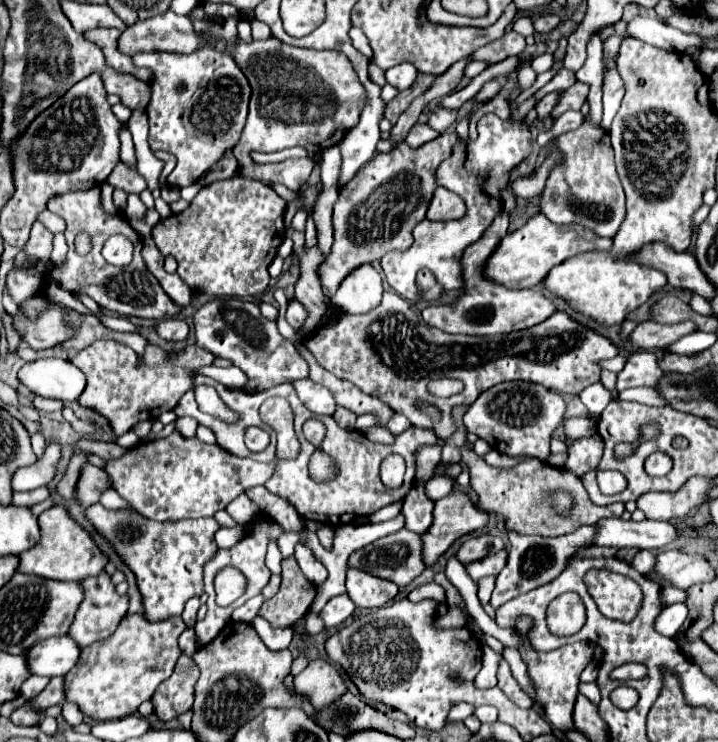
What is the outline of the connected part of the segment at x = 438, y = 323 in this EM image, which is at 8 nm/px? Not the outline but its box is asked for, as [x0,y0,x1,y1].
[423,211,555,335]

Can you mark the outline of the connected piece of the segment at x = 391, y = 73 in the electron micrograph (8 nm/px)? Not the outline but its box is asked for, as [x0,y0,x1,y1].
[387,63,417,89]

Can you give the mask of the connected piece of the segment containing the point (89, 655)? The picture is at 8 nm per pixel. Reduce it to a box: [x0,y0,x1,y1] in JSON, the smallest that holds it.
[65,615,185,721]

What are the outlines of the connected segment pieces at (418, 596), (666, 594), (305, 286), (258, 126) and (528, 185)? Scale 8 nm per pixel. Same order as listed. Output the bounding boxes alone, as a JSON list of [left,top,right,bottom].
[[407,583,447,603],[662,588,687,607],[285,228,330,330],[233,37,367,191],[511,149,561,197]]

